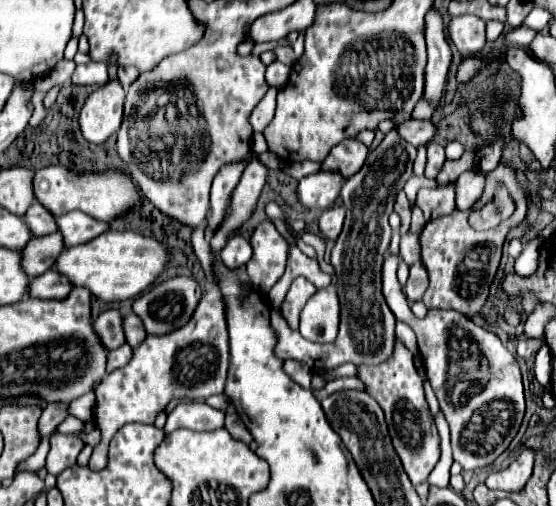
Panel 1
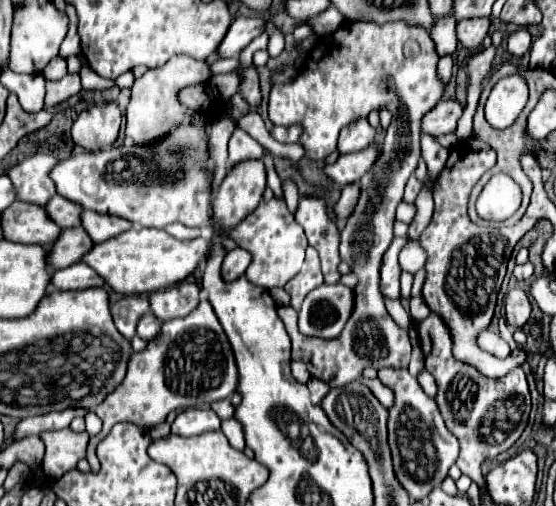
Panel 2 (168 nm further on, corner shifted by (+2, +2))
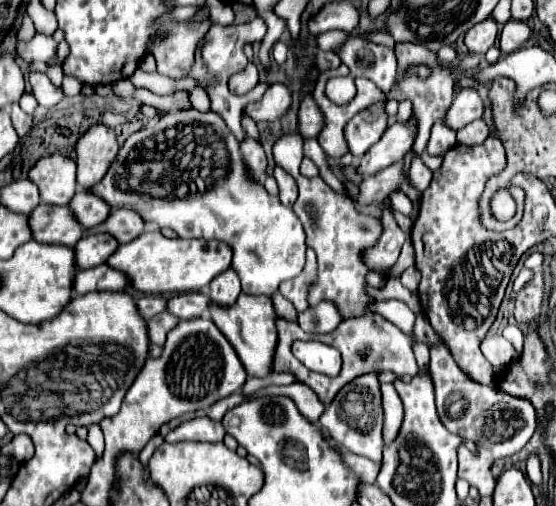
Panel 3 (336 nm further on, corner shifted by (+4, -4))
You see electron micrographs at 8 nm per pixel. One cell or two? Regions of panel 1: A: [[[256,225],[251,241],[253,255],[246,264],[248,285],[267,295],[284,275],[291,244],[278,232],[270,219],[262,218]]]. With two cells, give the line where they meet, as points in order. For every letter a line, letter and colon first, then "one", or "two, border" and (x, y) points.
A: one

